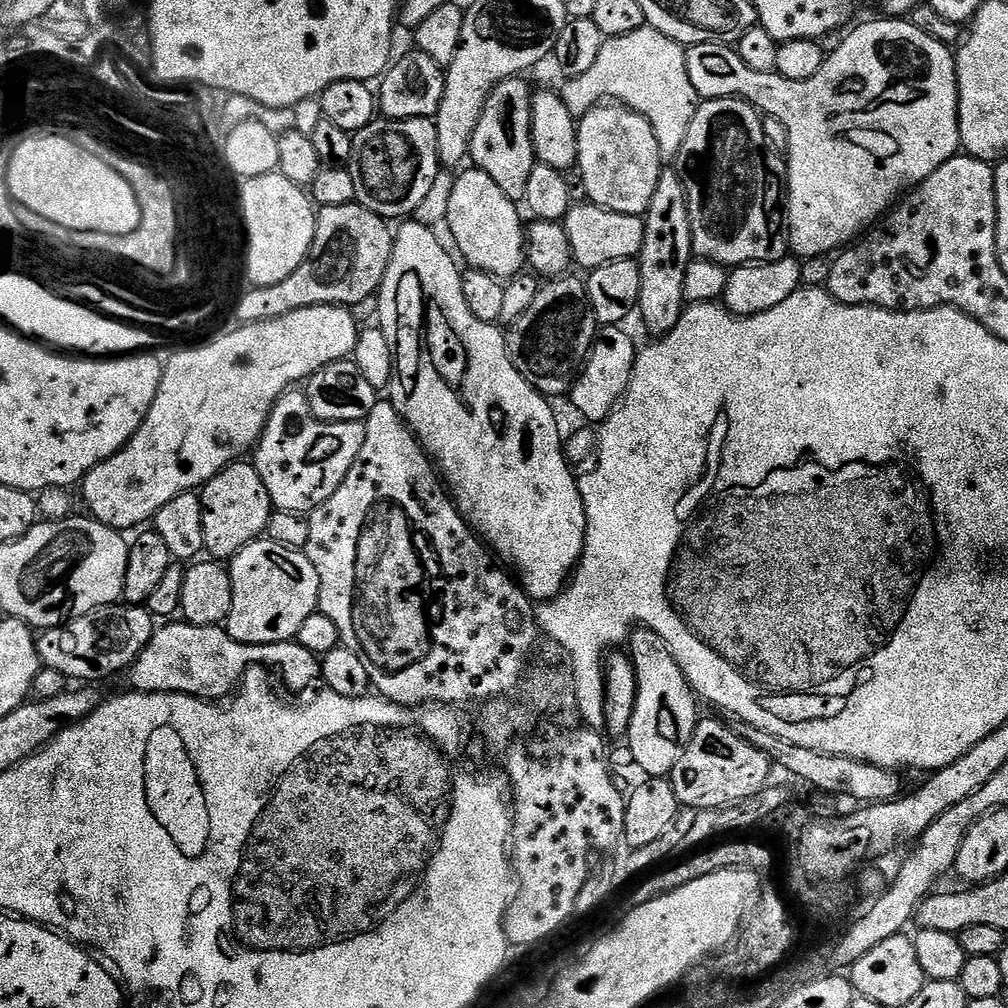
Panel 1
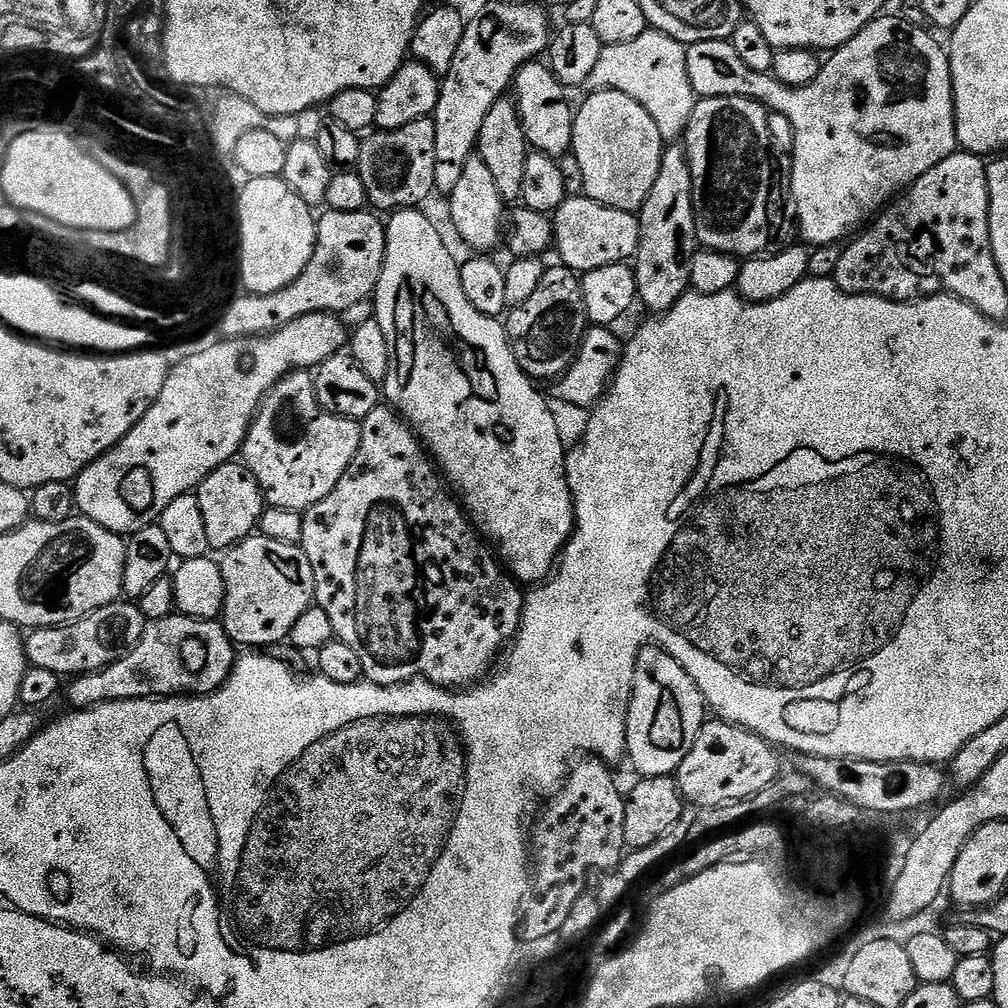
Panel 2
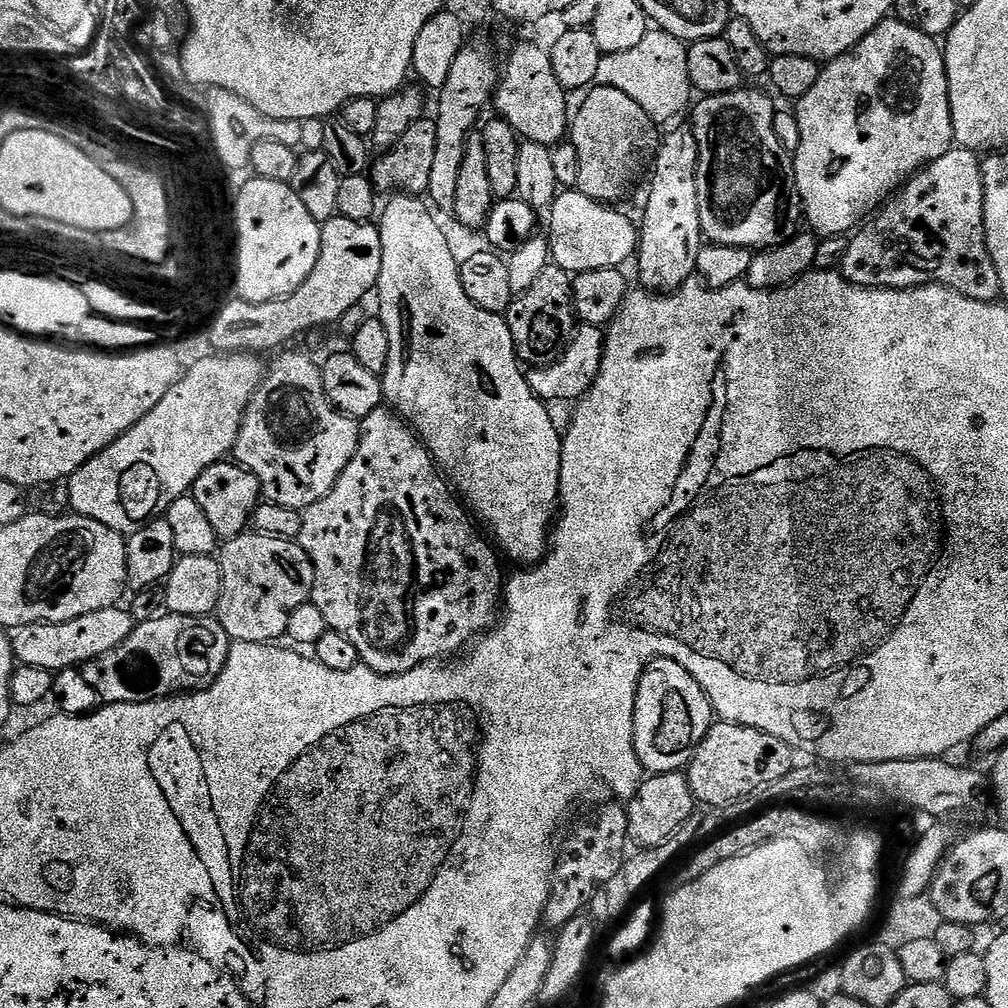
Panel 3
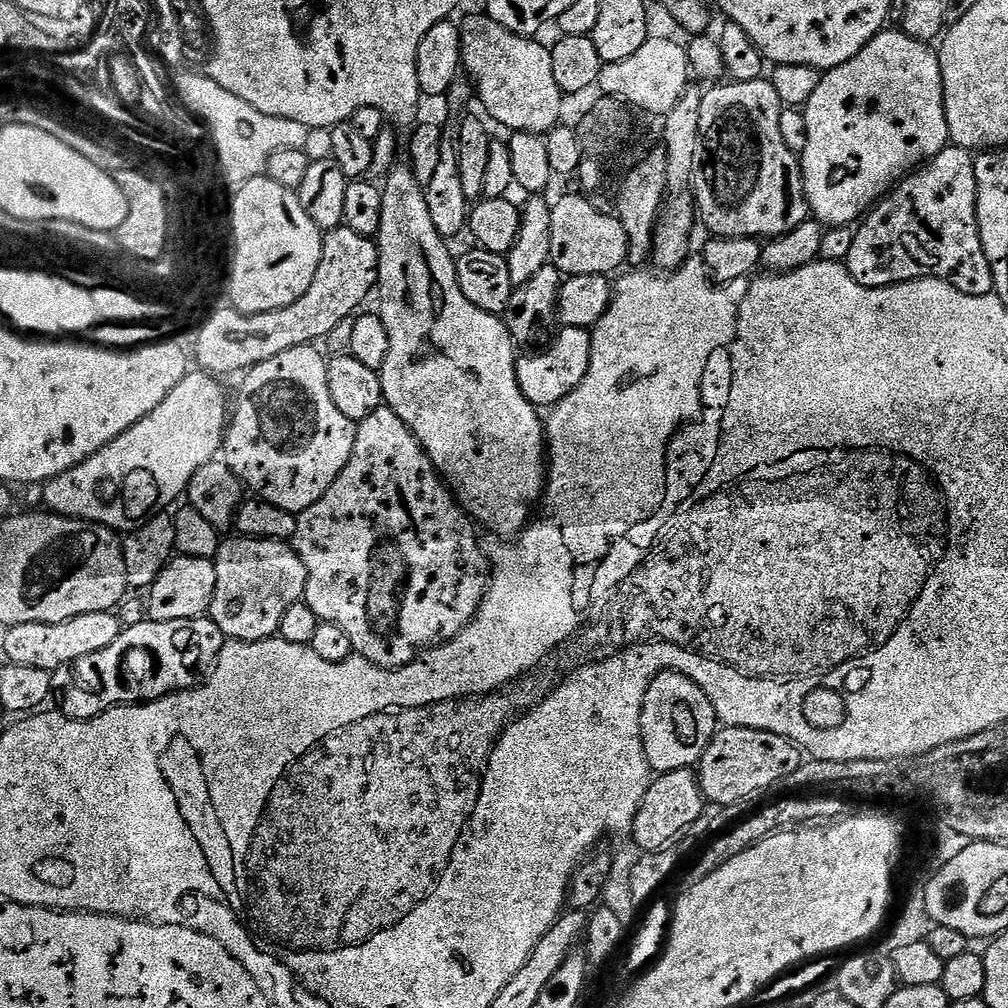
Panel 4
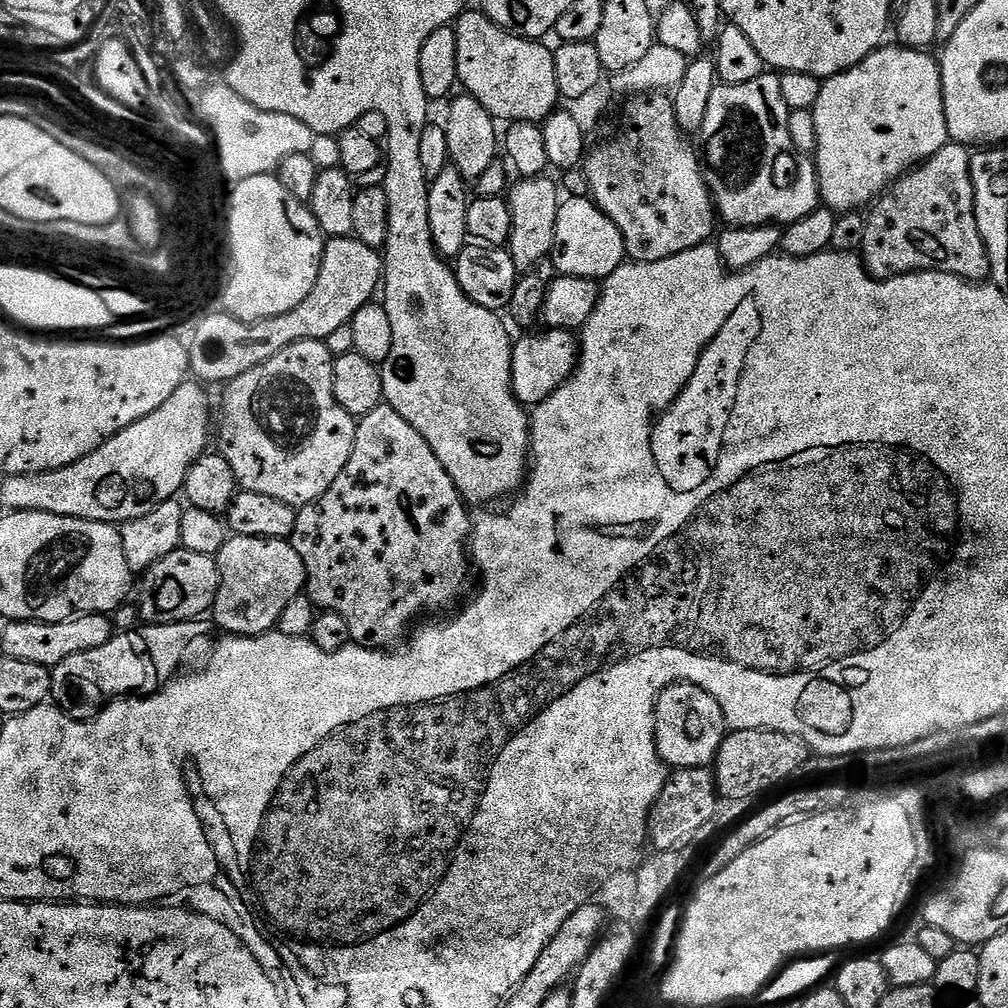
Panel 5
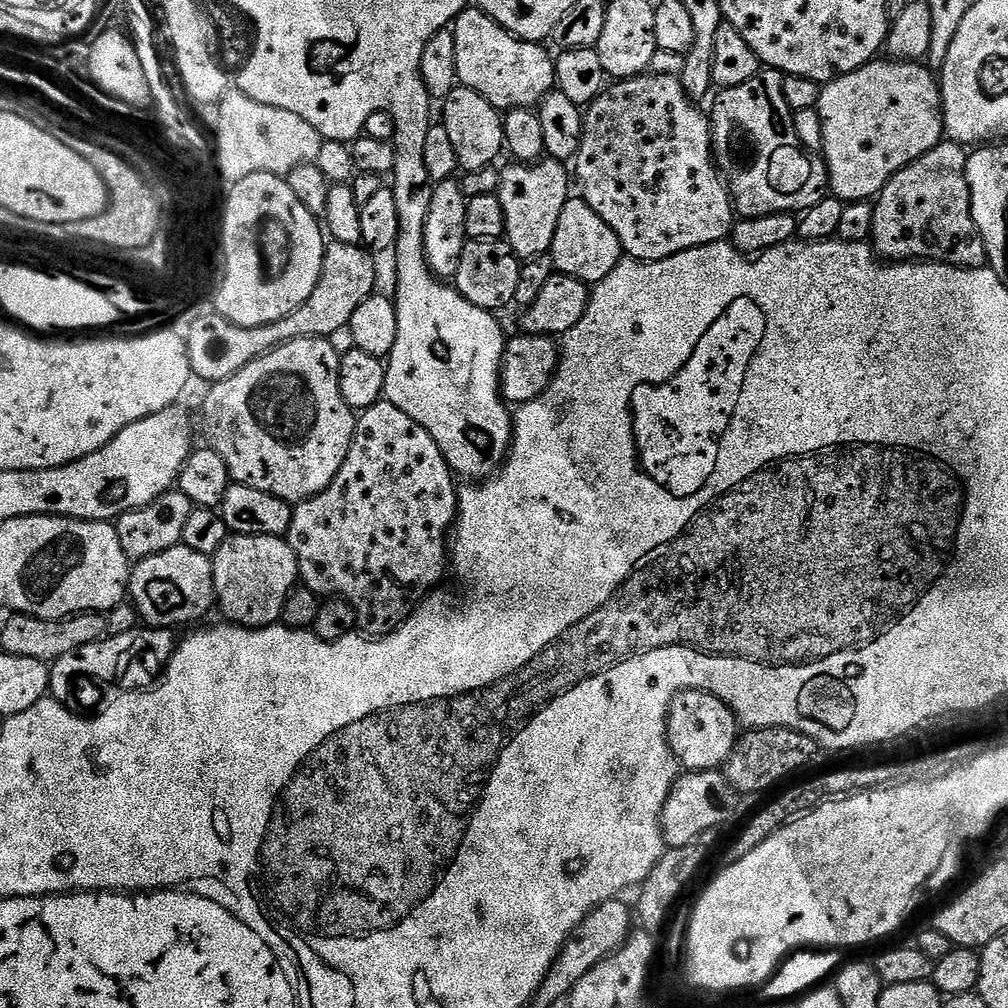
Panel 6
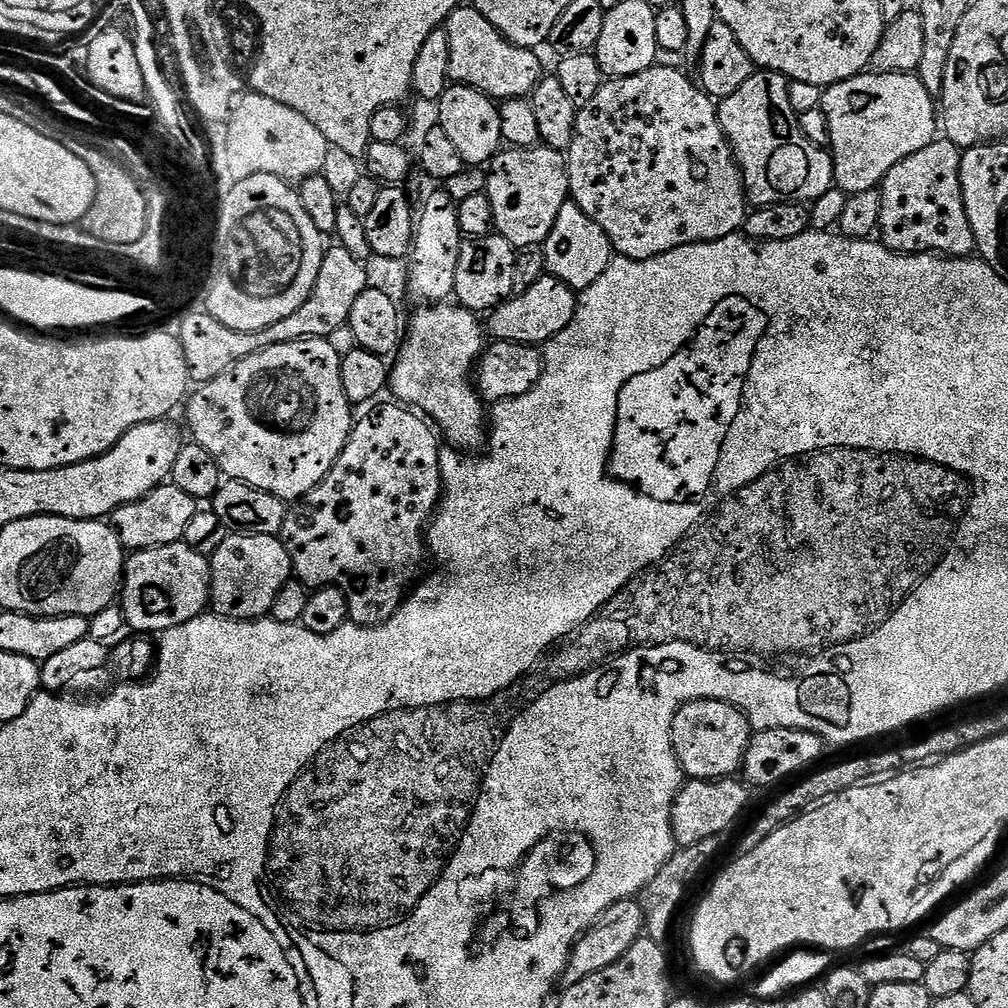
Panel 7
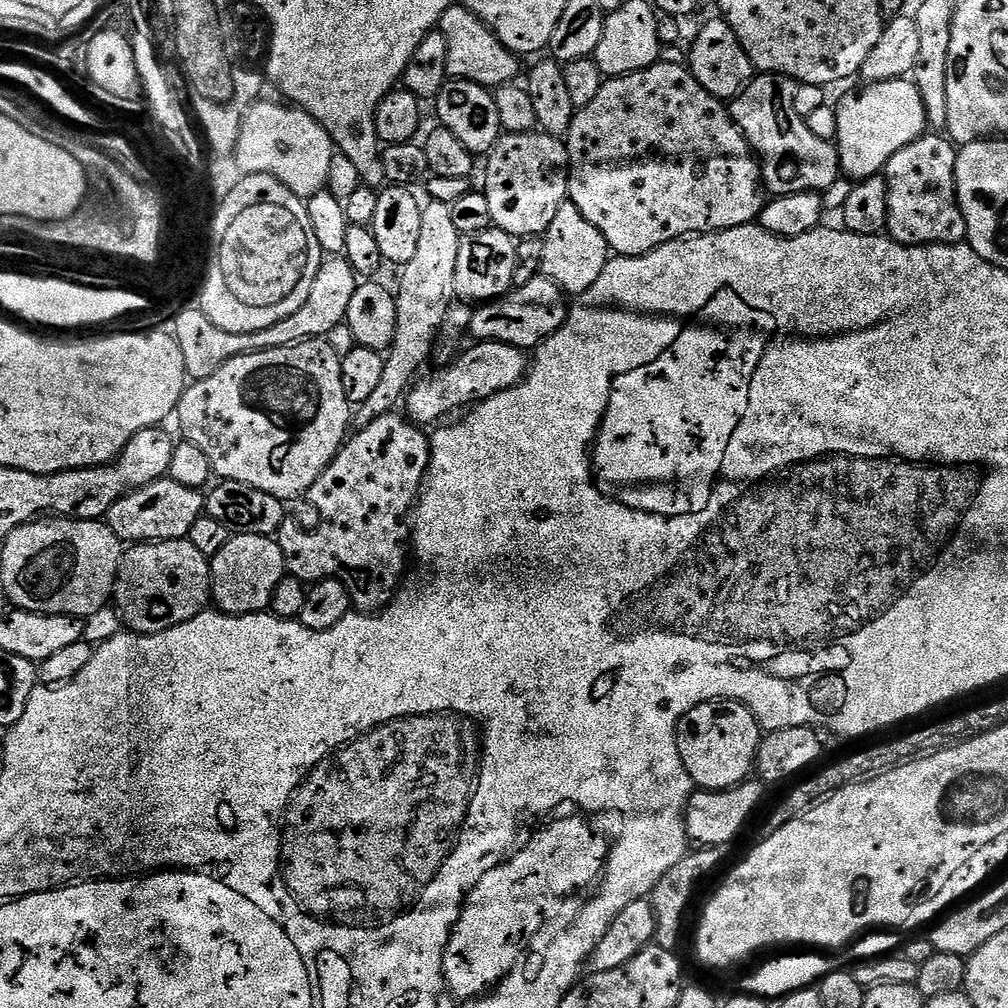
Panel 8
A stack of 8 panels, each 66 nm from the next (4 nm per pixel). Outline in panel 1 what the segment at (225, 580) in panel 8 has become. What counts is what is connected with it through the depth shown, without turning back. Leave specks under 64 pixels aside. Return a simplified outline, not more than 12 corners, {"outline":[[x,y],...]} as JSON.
{"outline":[[261,538],[230,567],[230,638],[295,641],[318,610],[307,552]]}

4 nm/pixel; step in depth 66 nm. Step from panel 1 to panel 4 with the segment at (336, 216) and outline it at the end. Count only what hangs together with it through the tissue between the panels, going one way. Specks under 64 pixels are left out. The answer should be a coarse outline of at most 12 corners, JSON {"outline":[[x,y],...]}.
{"outline":[[326,232],[298,302],[231,306],[195,333],[197,365],[247,373],[323,342],[379,279],[373,237]]}

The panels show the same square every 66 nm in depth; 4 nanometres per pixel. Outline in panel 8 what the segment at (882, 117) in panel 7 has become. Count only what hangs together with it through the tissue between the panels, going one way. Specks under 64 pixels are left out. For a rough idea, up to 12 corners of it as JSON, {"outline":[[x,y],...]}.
{"outline":[[908,78],[864,84],[835,110],[840,171],[881,175],[929,127]]}

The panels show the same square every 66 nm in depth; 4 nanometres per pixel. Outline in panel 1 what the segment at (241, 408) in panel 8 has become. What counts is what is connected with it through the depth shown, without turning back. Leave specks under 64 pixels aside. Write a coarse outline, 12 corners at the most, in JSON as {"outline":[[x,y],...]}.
{"outline":[[276,400],[254,449],[275,511],[307,514],[350,474],[366,430]]}

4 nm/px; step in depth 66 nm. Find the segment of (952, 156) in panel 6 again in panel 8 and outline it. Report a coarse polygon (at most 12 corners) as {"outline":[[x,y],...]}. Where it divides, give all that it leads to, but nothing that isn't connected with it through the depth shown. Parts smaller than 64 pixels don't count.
{"outline":[[925,134],[883,170],[887,235],[968,239],[957,145]]}

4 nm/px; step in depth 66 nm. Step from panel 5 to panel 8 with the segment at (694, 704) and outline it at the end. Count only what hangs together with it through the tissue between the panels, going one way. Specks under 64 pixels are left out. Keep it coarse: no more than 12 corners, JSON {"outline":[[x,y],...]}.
{"outline":[[707,700],[676,728],[700,790],[753,775],[762,729],[738,700]]}

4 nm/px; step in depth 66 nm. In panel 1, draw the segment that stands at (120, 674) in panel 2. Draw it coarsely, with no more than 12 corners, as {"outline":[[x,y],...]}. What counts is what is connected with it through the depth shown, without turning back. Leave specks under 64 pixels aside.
{"outline":[[215,624],[157,627],[135,691],[220,702],[253,666],[292,692],[321,679],[299,642],[243,644]]}

